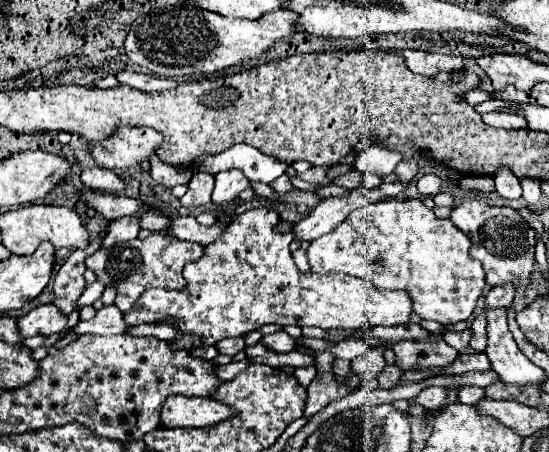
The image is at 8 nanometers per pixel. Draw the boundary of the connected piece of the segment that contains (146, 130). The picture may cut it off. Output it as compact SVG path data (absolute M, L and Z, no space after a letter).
M152 127L118 129L104 141L90 143L90 153L102 169L126 169L148 161L156 155L164 135Z

